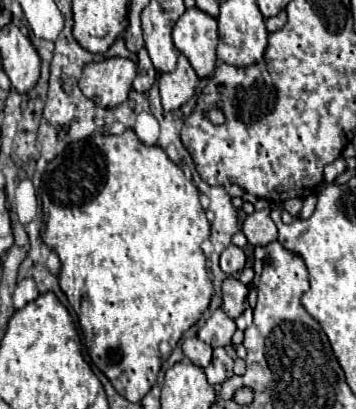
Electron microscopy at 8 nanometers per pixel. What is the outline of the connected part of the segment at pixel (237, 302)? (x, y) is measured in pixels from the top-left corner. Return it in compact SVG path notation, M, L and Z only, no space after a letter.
M227 276L223 280L223 310L229 318L237 318L245 308L247 308L247 294L249 294L249 288L233 278L233 276Z

